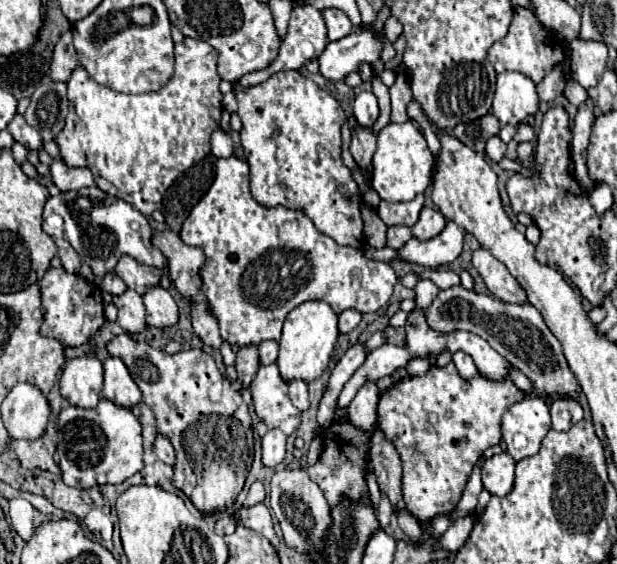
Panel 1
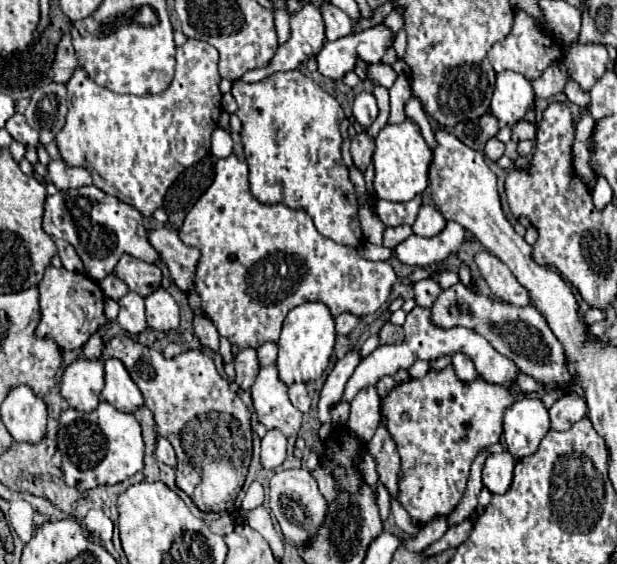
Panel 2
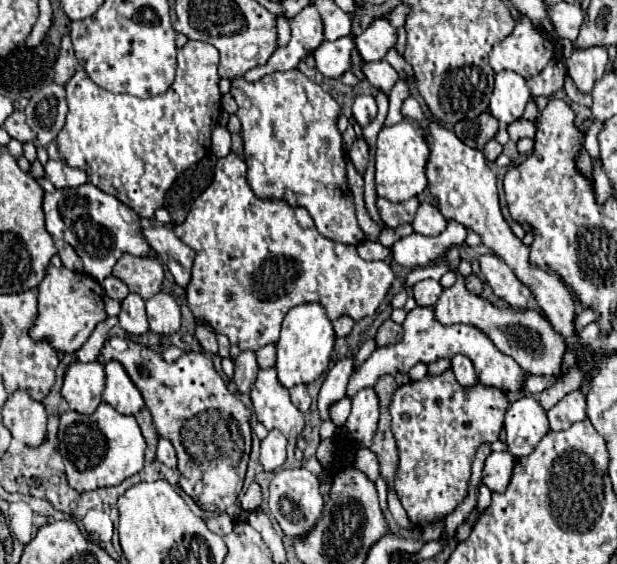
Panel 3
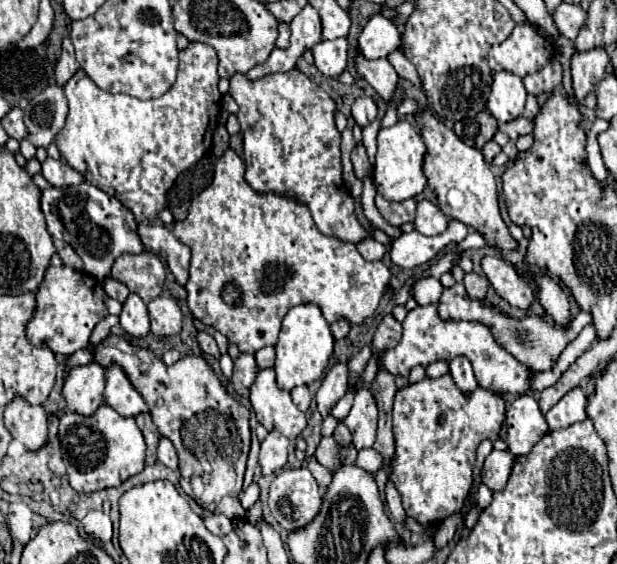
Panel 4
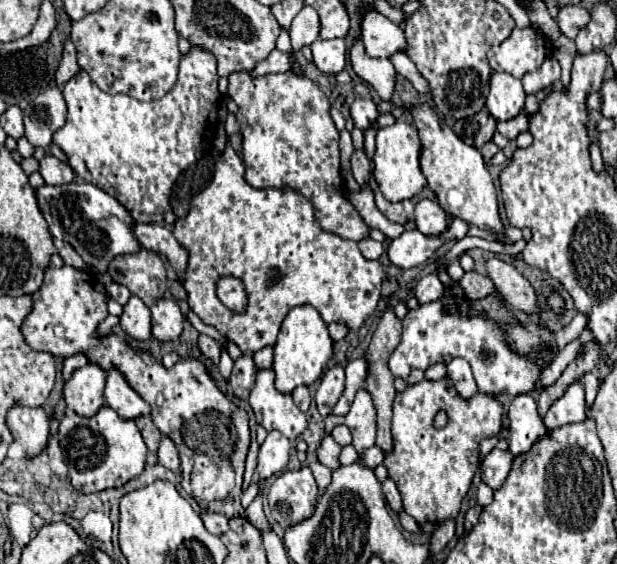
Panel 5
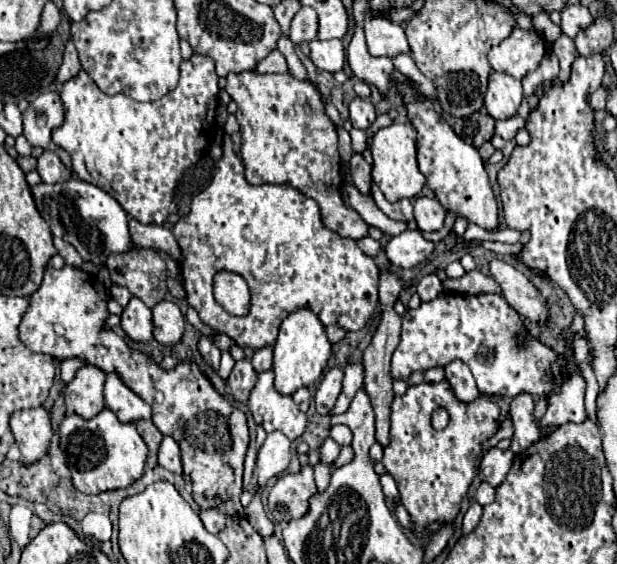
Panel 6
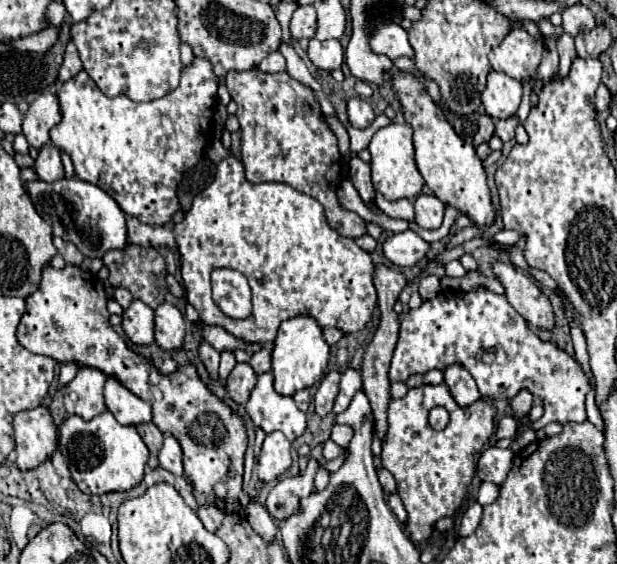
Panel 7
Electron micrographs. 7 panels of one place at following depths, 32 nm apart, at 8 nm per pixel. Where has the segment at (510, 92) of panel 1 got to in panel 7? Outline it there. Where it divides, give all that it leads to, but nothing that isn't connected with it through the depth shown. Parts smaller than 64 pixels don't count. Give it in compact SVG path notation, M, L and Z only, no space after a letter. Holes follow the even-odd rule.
M490 70L486 88L482 90L482 106L494 120L510 118L516 114L522 98L522 84L504 72Z

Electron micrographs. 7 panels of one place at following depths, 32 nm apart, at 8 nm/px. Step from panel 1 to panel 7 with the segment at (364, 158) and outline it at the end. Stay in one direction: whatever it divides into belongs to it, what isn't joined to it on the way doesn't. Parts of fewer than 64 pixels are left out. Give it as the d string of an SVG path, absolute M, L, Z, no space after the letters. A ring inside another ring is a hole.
M352 156L350 160L350 180L354 184L354 188L358 190L358 194L362 196L364 204L374 204L374 196L376 196L376 190L372 186L372 180L370 180L370 168L368 168L368 162L360 160L358 156Z

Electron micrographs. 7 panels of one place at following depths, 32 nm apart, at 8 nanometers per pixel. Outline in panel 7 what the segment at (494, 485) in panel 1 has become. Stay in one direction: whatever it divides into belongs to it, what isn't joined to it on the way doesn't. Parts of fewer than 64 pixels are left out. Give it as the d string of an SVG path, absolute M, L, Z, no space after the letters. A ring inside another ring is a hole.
M498 446L486 448L478 458L478 466L476 466L478 478L500 486L506 480L508 468L512 468L512 456L514 456L514 452L510 448L506 448L506 450L502 450Z

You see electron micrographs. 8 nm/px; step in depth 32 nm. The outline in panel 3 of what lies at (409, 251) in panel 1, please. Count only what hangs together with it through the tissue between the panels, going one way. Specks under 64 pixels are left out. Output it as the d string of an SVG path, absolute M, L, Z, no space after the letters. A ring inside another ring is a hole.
M450 220L448 228L438 236L428 238L418 232L412 232L410 236L404 236L394 242L392 258L404 268L426 266L436 258L444 256L452 246L460 246L466 240L466 232L468 230L456 220Z

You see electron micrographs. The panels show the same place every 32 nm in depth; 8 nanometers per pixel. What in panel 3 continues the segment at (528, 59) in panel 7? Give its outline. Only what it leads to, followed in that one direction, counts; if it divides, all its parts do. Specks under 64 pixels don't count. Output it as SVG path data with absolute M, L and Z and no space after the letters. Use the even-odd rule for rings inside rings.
M522 16L514 32L490 50L490 66L494 72L512 70L524 78L536 76L556 56L556 46L532 22Z

